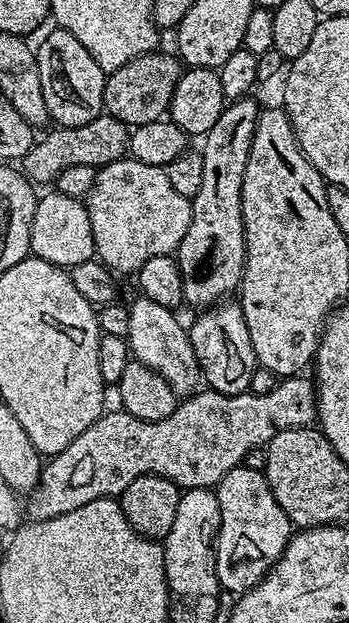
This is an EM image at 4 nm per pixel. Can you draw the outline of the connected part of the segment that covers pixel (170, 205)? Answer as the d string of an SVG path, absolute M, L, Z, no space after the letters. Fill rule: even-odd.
M129 156L116 160L112 164L101 167L94 175L94 187L84 199L88 220L92 220L92 236L97 261L107 270L133 275L152 256L173 255L178 245L184 240L184 232L188 232L188 224L192 220L191 199L180 196L172 183L168 181L165 169L152 164L140 164L140 160Z

